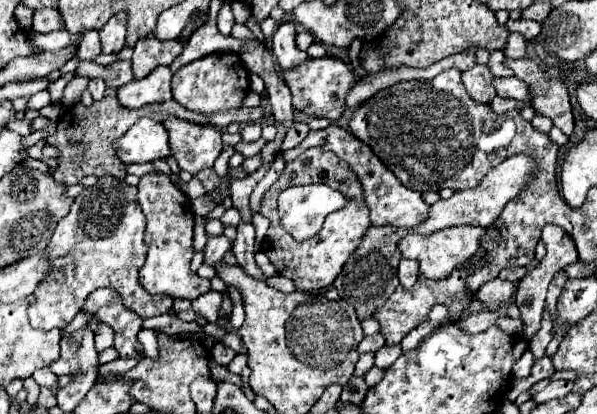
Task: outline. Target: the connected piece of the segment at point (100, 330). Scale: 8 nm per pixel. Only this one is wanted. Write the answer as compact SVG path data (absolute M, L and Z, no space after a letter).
M100 324L94 334L95 346L97 346L97 350L99 350L99 352L113 344L114 331L110 326Z

